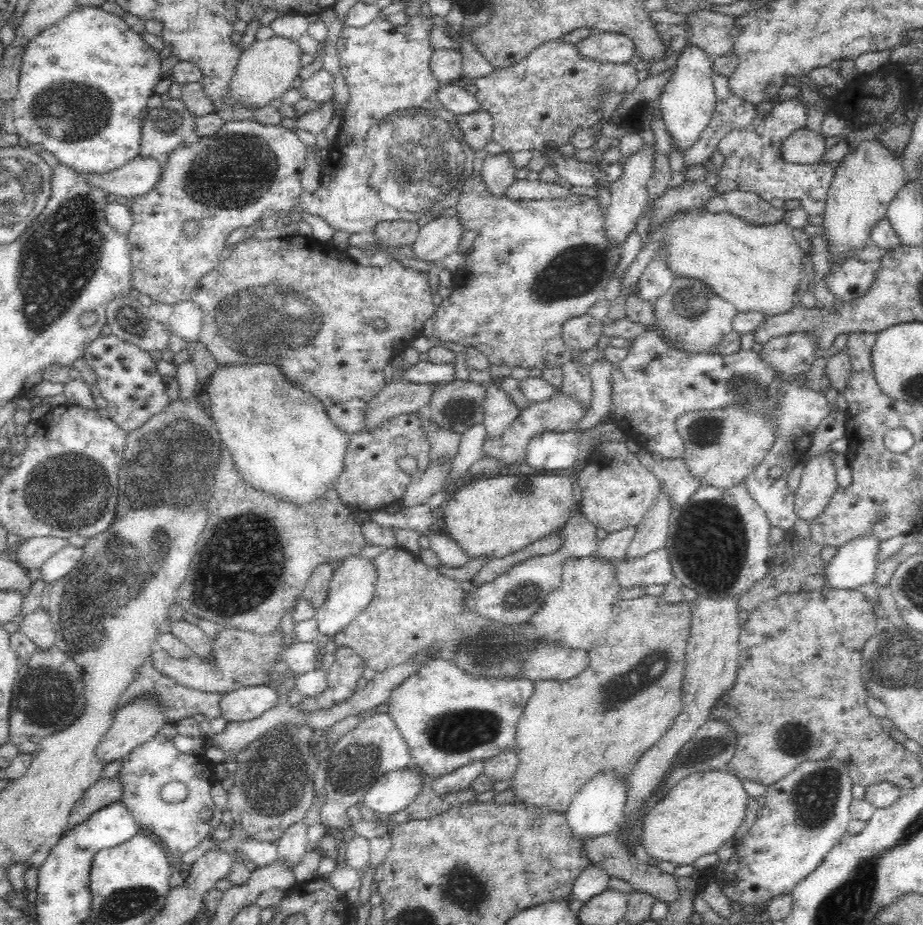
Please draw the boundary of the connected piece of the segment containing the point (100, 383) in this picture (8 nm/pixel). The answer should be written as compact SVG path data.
M98 336L90 342L83 355L87 366L94 370L96 384L107 403L109 418L122 431L132 432L145 424L152 416L163 412L170 402L166 395L167 383L162 380L156 362L146 350L120 338Z

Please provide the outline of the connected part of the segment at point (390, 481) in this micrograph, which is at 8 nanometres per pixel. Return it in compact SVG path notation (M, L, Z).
M400 414L372 430L349 434L344 470L334 486L342 503L355 512L365 513L400 503L412 475L401 469L398 461L405 456L414 458L419 473L430 463L430 443L418 415Z

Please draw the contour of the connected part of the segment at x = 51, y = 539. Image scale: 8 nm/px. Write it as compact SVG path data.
M56 536L32 537L20 542L16 548L17 564L27 570L40 569L44 562L68 546L66 538Z

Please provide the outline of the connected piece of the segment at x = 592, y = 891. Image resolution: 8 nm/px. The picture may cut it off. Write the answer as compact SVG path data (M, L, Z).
M589 860L588 865L576 877L571 896L584 904L609 889L610 877L600 864Z

